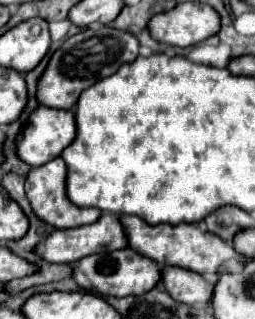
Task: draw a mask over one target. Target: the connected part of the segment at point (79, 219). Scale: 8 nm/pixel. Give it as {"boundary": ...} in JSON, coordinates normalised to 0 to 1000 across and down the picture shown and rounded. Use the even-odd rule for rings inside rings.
{"boundary":[[[239,492],[161,517],[161,524],[129,524],[122,542],[106,549],[98,567],[98,605],[122,630],[129,661],[192,705],[208,705],[216,718],[271,718],[271,712],[318,712],[318,705],[349,705],[365,693],[380,693],[396,680],[396,655],[325,655],[302,649],[271,630],[263,605],[255,605],[255,505]]]}

